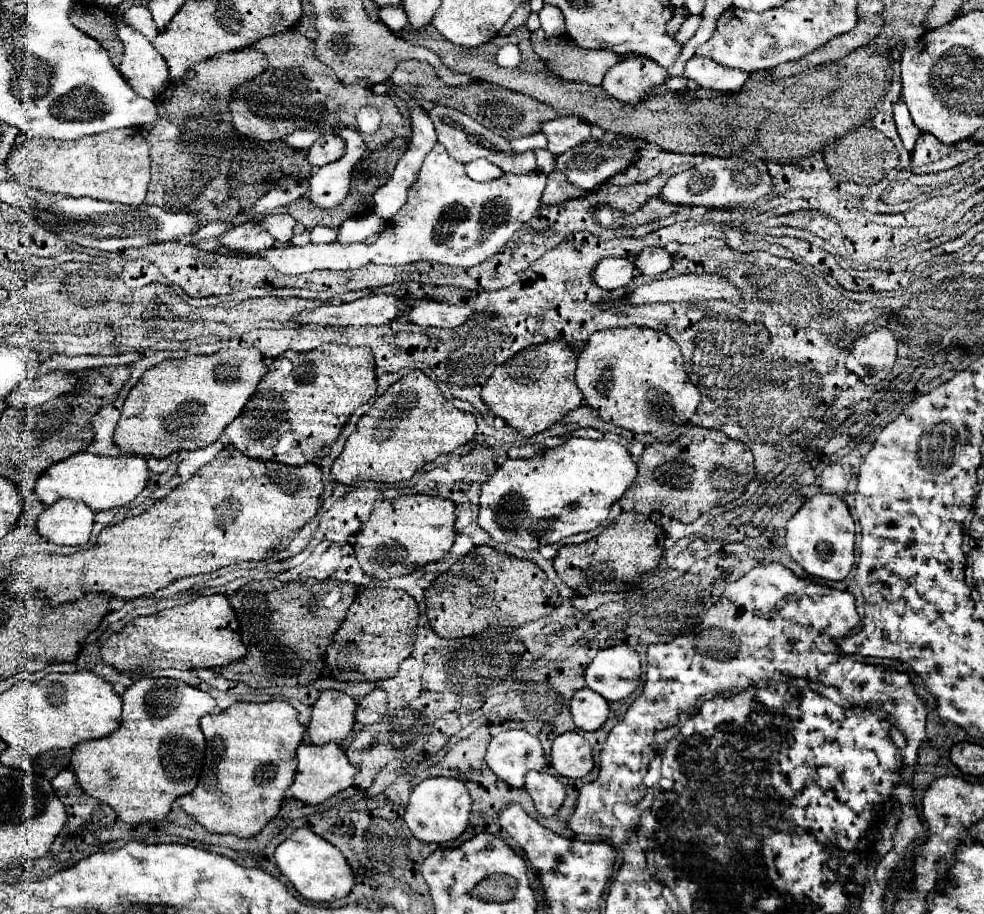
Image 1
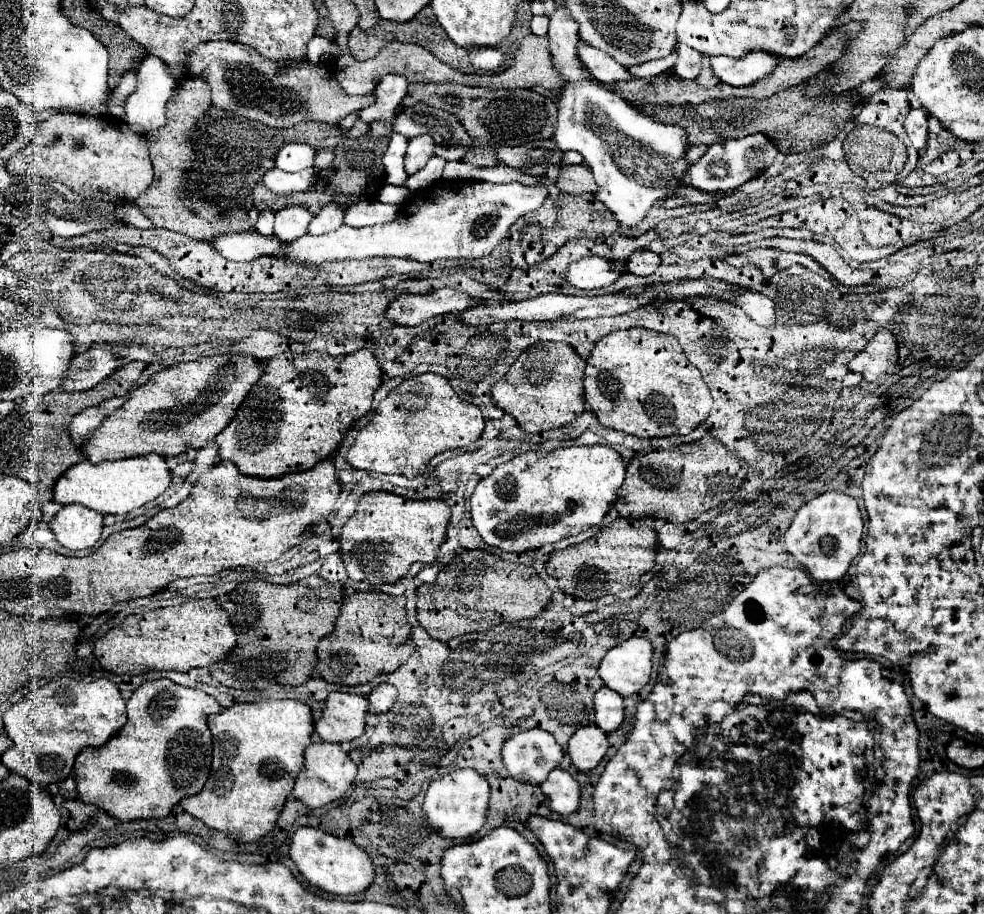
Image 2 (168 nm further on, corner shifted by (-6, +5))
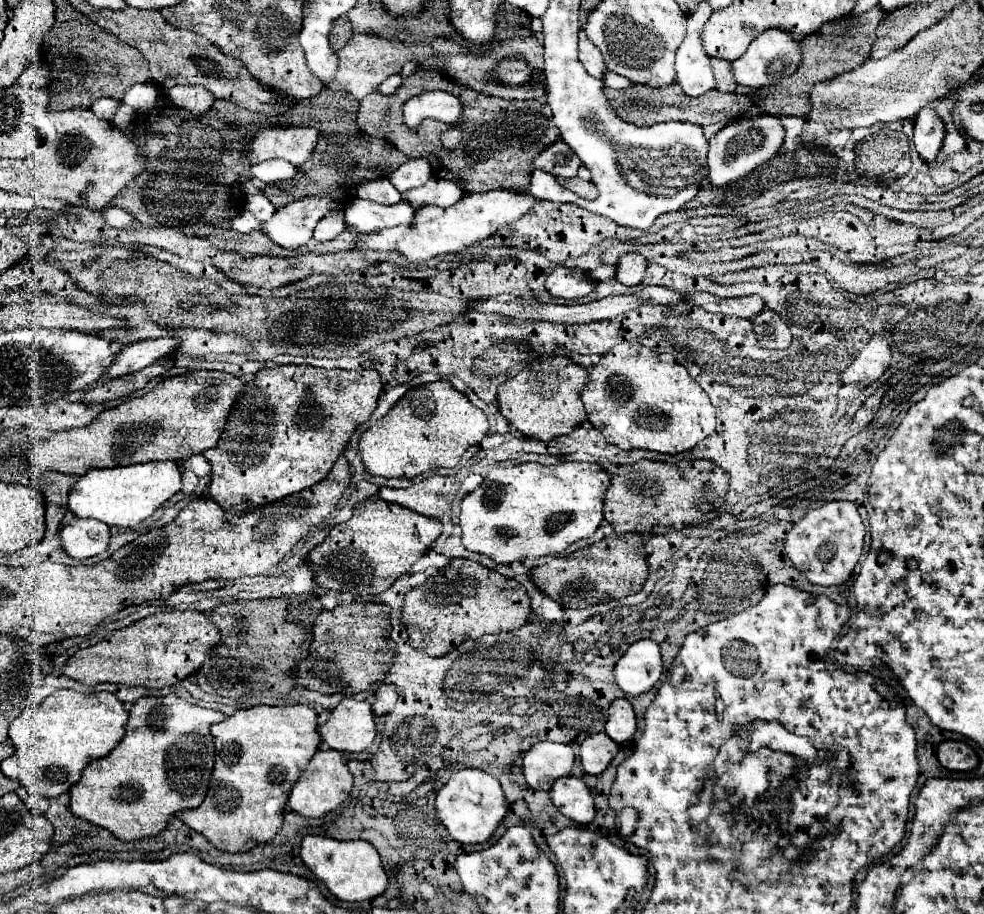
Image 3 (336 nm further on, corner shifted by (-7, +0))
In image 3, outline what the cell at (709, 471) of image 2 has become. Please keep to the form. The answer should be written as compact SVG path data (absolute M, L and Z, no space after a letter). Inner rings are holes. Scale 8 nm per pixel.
M638 461L620 467L610 479L610 487L604 495L604 519L614 527L616 535L626 533L656 533L664 535L670 529L682 529L692 525L694 509L716 511L728 489L728 475L710 461Z

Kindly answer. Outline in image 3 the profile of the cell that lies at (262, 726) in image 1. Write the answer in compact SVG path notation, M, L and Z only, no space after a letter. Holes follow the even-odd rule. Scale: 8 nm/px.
M256 705L252 709L240 709L234 715L226 717L222 723L212 725L218 759L212 771L208 795L200 807L178 813L178 819L196 833L202 833L216 849L226 853L246 853L256 845L268 843L282 827L284 805L288 803L292 785L298 781L300 773L306 769L320 747L316 717L316 711L308 705Z

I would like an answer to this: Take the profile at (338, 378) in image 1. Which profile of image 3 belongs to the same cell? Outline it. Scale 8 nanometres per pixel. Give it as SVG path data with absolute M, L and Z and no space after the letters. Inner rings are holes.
M310 365L260 369L232 405L218 445L202 455L212 467L208 497L238 515L308 489L330 473L352 433L376 409L382 391L374 369L344 371Z

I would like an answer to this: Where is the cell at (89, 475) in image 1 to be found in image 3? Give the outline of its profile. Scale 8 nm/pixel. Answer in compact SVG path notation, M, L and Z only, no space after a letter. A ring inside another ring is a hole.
M150 461L144 465L128 465L114 469L94 469L80 477L70 491L68 507L76 517L98 519L116 527L136 527L148 519L166 499L182 489L182 477L176 461Z

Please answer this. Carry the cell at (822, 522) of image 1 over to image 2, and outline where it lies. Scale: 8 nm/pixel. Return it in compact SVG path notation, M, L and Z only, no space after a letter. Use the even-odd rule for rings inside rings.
M825 492L797 510L791 526L785 532L785 544L795 560L803 564L815 580L833 582L847 574L853 558L859 554L861 536L863 518L855 498L841 492Z

